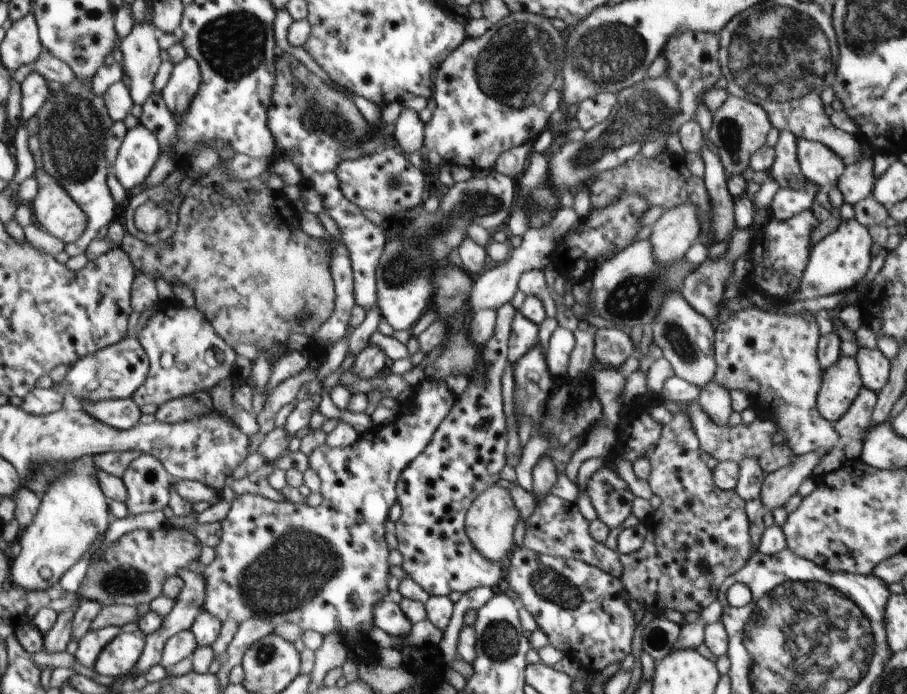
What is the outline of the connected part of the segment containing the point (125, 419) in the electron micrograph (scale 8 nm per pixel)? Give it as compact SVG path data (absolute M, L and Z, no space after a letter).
M132 397L106 399L102 402L84 401L82 408L90 416L117 429L129 429L138 424L142 414Z

